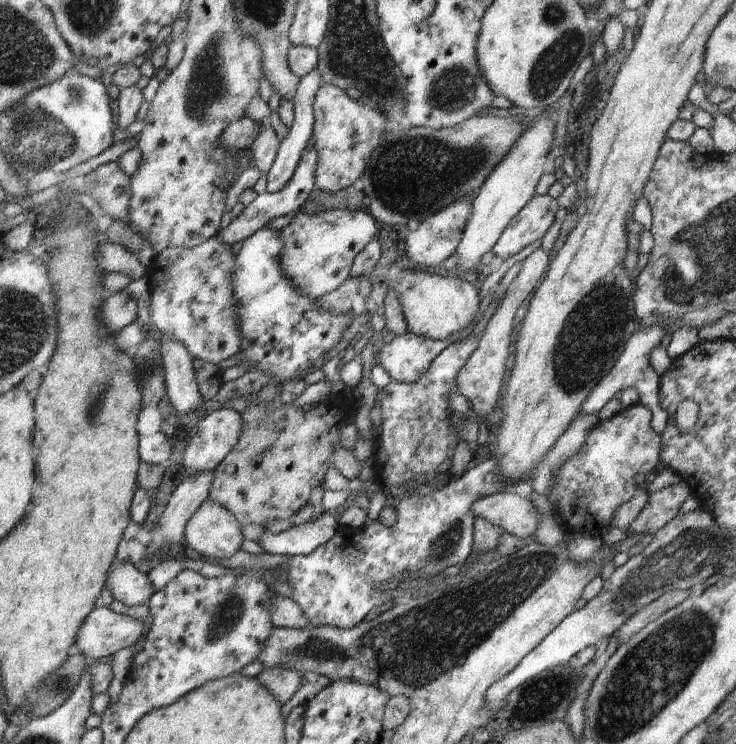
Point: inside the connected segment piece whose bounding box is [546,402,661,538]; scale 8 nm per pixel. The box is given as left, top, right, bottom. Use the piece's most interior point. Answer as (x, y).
(597, 480)

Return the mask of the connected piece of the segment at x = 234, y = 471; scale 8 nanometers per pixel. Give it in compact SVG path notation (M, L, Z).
M344 393L331 395L330 399L314 404L305 410L292 403L281 403L279 398L251 405L241 414L243 427L238 442L213 470L210 500L232 512L242 528L247 524L263 526L266 521L286 519L290 521L303 506L309 504L312 490L322 485L326 470L332 467L333 453L339 448L341 426L354 422L358 407L348 402Z

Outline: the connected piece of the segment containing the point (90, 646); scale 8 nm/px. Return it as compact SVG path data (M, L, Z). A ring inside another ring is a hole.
M98 604L77 631L76 646L90 661L94 661L132 646L143 634L143 620Z

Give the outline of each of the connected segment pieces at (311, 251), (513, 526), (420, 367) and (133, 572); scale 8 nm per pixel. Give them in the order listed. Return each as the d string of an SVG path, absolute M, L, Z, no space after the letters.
M364 208L330 209L314 214L300 210L292 214L290 223L277 232L282 243L279 267L292 288L314 300L336 290L349 278L355 256L378 236L380 227L375 221Z
M511 488L478 499L472 504L471 509L475 518L485 518L494 526L499 526L500 528L503 528L505 532L514 534L518 536L518 538L534 536L540 522L540 514L537 512L533 502L526 497L519 496Z
M408 331L396 335L392 342L382 348L378 362L394 381L417 383L441 350L465 336L466 331L458 331L445 339L431 339Z
M130 560L114 563L105 587L126 606L142 604L154 594L147 575L138 571Z

